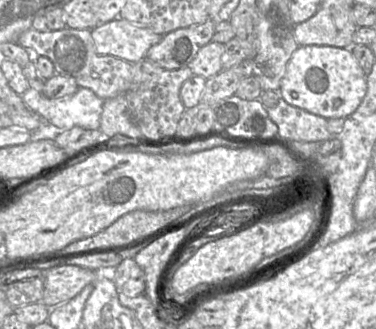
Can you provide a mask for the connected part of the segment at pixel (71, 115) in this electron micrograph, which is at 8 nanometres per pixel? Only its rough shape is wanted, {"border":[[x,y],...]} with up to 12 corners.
{"border":[[29,87],[29,110],[60,130],[98,130],[104,100],[88,88],[49,99]]}

